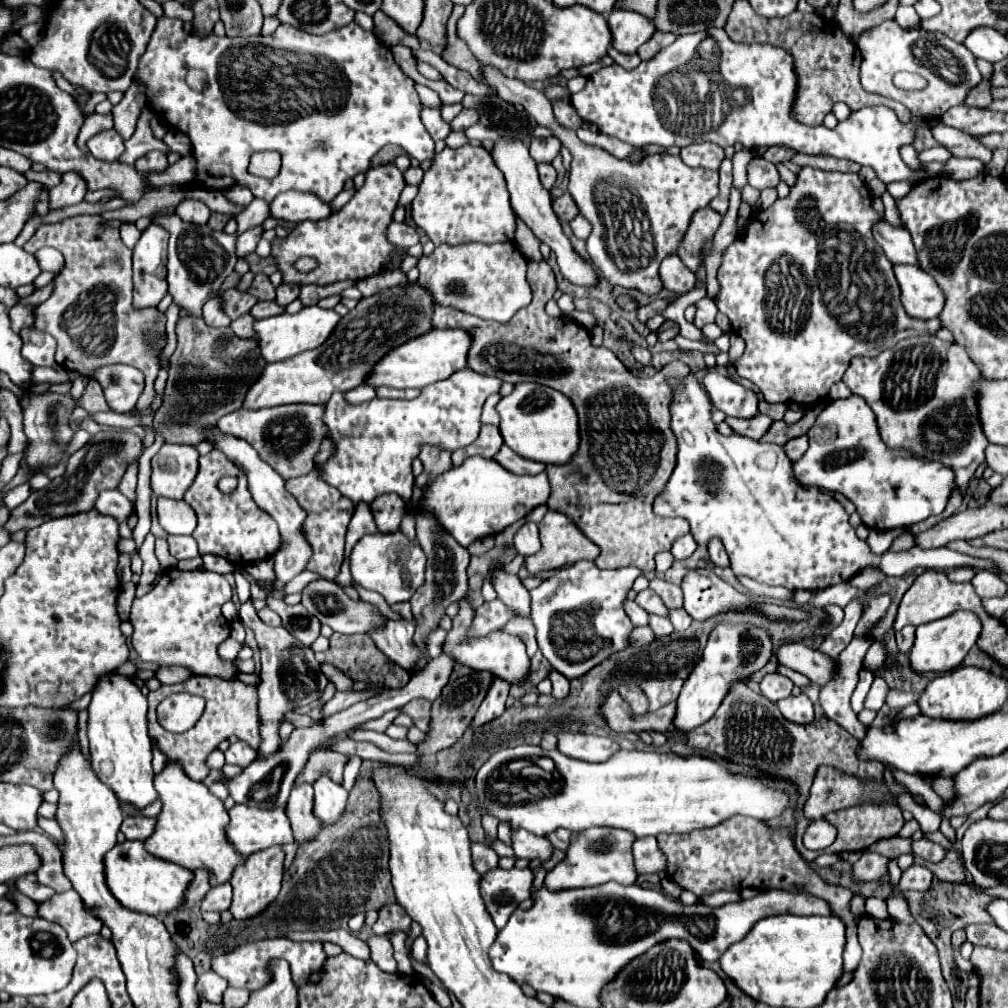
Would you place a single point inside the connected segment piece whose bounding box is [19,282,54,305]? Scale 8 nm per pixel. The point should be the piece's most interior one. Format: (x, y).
(39, 296)

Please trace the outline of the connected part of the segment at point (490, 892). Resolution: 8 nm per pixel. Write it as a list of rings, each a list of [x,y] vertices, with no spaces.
[[[492,868],[482,876],[480,892],[486,904],[486,910],[490,912],[494,926],[500,930],[510,914],[518,908],[518,904],[526,898],[530,898],[532,892],[534,874],[532,870],[520,870],[520,868]]]

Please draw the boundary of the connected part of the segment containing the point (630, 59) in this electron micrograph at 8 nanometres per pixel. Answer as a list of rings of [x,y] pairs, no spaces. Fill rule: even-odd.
[[[610,48],[610,50],[608,50],[608,56],[610,56],[616,64],[620,64],[622,68],[626,68],[626,70],[632,70],[632,68],[636,68],[636,66],[642,62],[638,54],[630,54],[630,56],[626,56],[626,54],[616,52],[614,48]]]

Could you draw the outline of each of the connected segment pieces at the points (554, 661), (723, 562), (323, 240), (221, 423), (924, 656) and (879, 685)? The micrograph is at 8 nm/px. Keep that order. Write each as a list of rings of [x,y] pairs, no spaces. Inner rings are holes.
[[[578,562],[578,564],[572,564],[570,568],[556,570],[538,588],[530,590],[530,596],[532,596],[530,618],[538,632],[538,646],[554,670],[558,670],[560,674],[572,680],[586,674],[604,658],[628,646],[628,632],[632,628],[632,622],[626,616],[622,602],[626,600],[626,592],[632,588],[638,576],[642,576],[642,572],[634,566],[616,568],[616,570],[600,570],[594,566],[594,562]]]
[[[712,538],[708,542],[708,552],[710,552],[710,558],[716,566],[720,568],[728,568],[728,554],[724,550],[724,544],[720,542],[720,538]]]
[[[394,164],[374,166],[366,172],[366,182],[340,212],[332,212],[324,220],[300,222],[296,224],[286,238],[272,240],[272,258],[276,260],[282,282],[286,284],[334,284],[338,280],[362,280],[376,272],[382,272],[390,262],[406,254],[404,248],[396,248],[388,242],[388,226],[392,222],[394,208],[398,206],[400,192],[404,190],[404,174]],[[312,256],[320,266],[310,274],[300,274],[292,266],[296,258]]]
[[[288,404],[260,410],[240,408],[218,420],[216,428],[220,432],[238,436],[248,444],[252,444],[262,460],[266,460],[284,480],[290,480],[314,470],[314,454],[318,452],[320,442],[326,436],[326,426],[322,424],[322,412],[324,406],[312,406],[312,404]]]
[[[958,610],[946,618],[940,618],[936,622],[928,622],[924,626],[916,628],[916,642],[910,650],[910,662],[916,672],[946,672],[956,668],[968,650],[976,644],[982,630],[982,622],[974,612]]]
[[[876,678],[874,684],[872,684],[872,688],[870,688],[870,694],[866,698],[866,708],[878,712],[884,706],[886,694],[888,694],[888,684],[884,682],[884,678]]]

